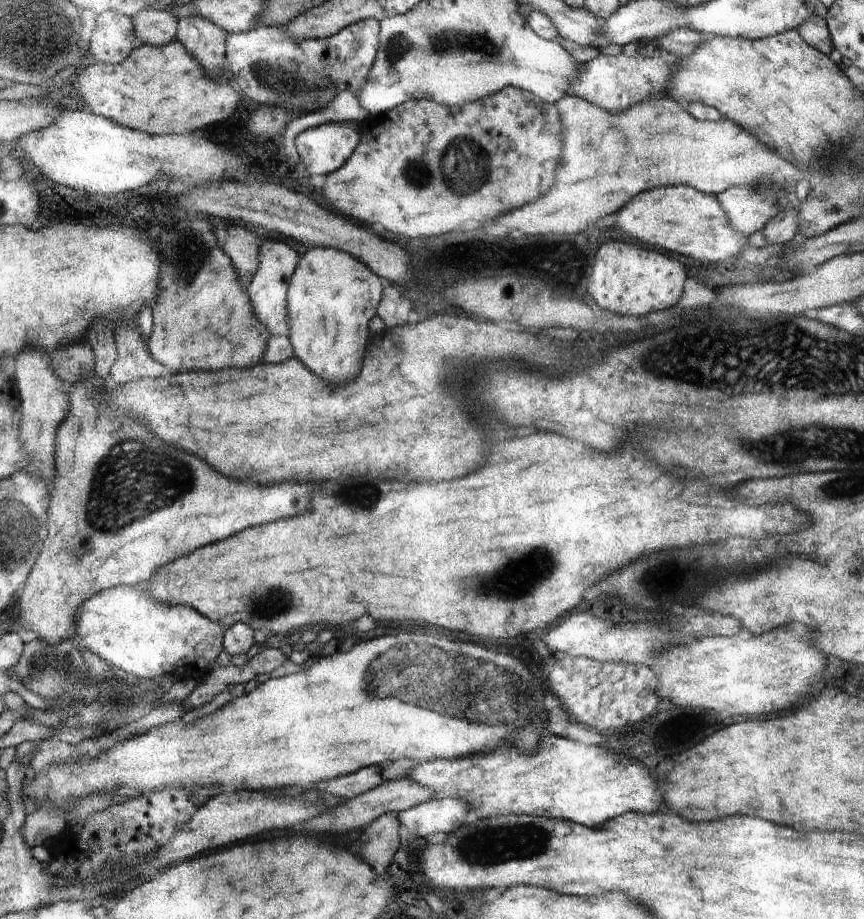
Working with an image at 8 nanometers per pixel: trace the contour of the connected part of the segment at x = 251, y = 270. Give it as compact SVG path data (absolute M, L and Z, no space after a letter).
M232 228L232 238L226 244L226 252L236 260L236 268L240 268L240 278L244 286L251 282L259 266L259 246L256 236L244 228Z

